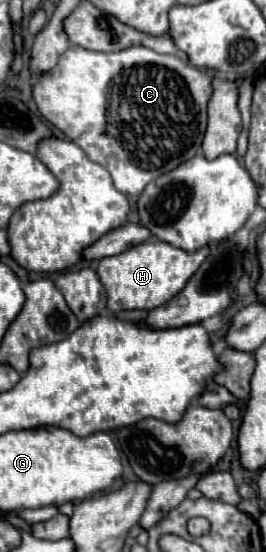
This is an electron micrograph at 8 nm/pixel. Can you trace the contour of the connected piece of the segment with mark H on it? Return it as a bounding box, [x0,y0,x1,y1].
[98,242,208,312]

